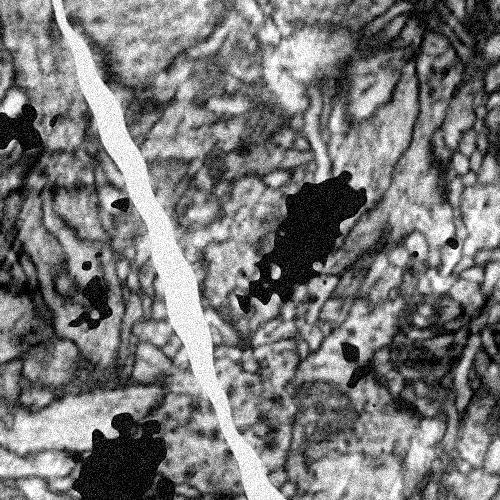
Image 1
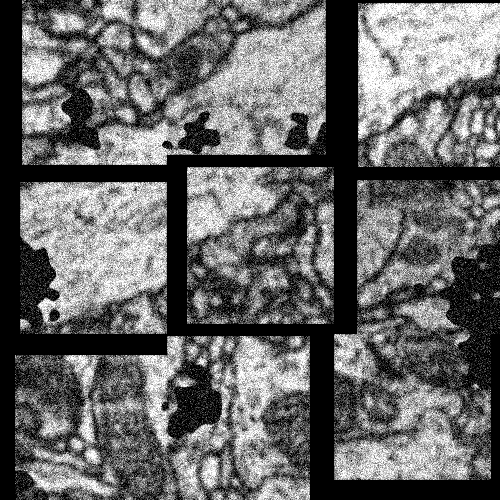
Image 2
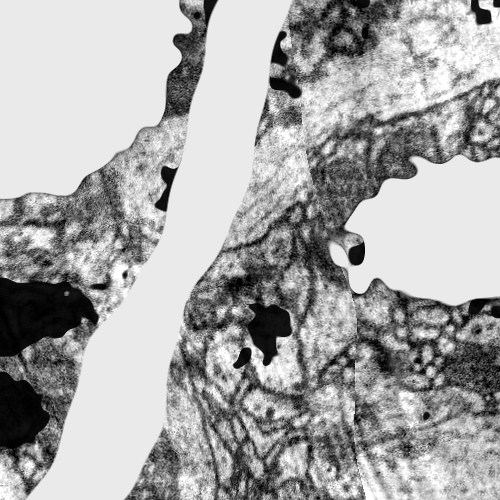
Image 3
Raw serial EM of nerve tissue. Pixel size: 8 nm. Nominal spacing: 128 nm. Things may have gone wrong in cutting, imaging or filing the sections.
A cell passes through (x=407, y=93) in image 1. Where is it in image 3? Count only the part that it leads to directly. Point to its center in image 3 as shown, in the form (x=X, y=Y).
(x=334, y=213)

